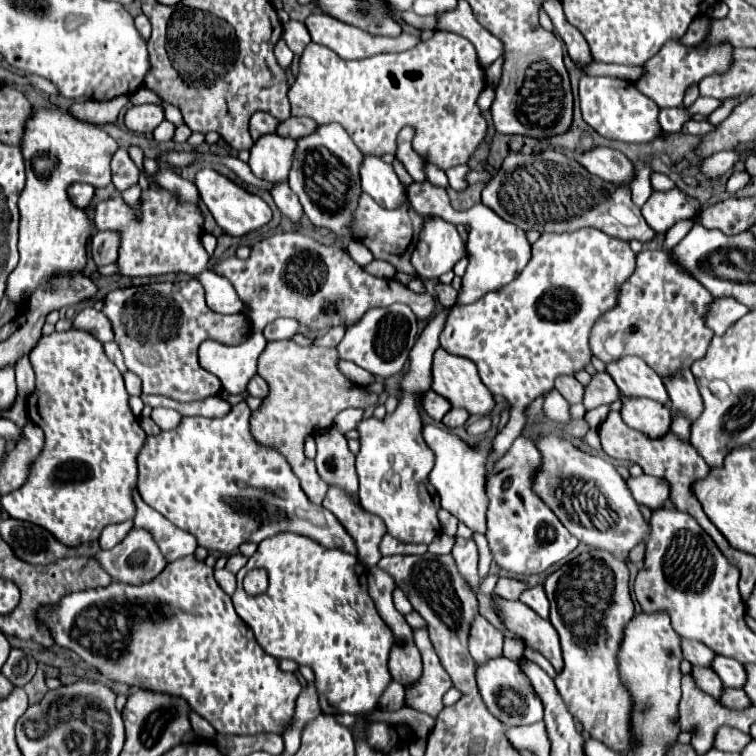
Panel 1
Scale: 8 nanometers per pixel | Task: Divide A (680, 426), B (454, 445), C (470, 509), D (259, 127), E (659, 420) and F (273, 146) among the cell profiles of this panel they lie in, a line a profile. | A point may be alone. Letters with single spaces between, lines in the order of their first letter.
A
B C
D
E
F

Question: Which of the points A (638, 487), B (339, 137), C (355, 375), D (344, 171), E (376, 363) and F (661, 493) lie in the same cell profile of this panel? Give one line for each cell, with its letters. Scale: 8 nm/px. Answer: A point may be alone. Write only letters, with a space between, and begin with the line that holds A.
A F
B D
C
E

